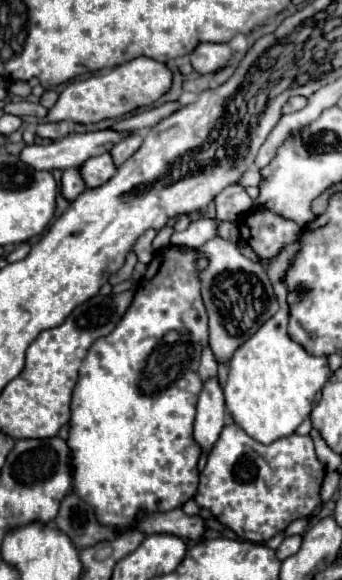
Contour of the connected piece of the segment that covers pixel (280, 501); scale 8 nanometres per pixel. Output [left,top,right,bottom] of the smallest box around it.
[194,424,326,542]

